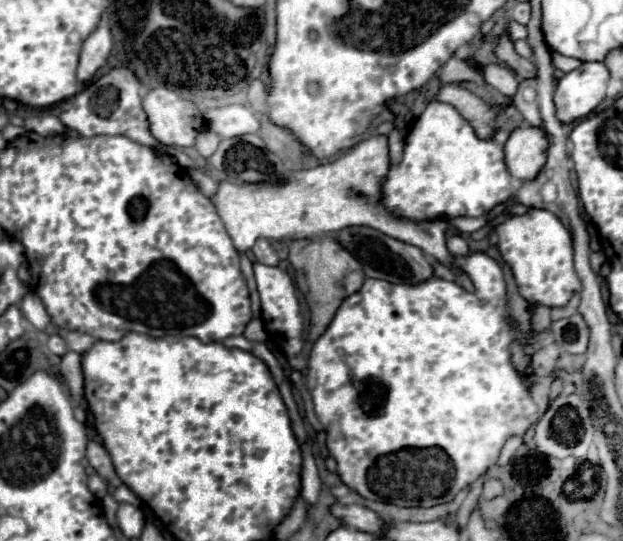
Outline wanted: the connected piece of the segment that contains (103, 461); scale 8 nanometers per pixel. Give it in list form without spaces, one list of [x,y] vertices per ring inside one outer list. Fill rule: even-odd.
[[[88,439],[88,443],[86,443],[86,459],[88,459],[88,463],[98,471],[98,475],[106,477],[108,483],[112,483],[114,487],[122,485],[122,481],[120,481],[120,479],[116,477],[116,473],[114,473],[114,467],[112,467],[112,461],[110,461],[108,451],[106,451],[98,441]]]

